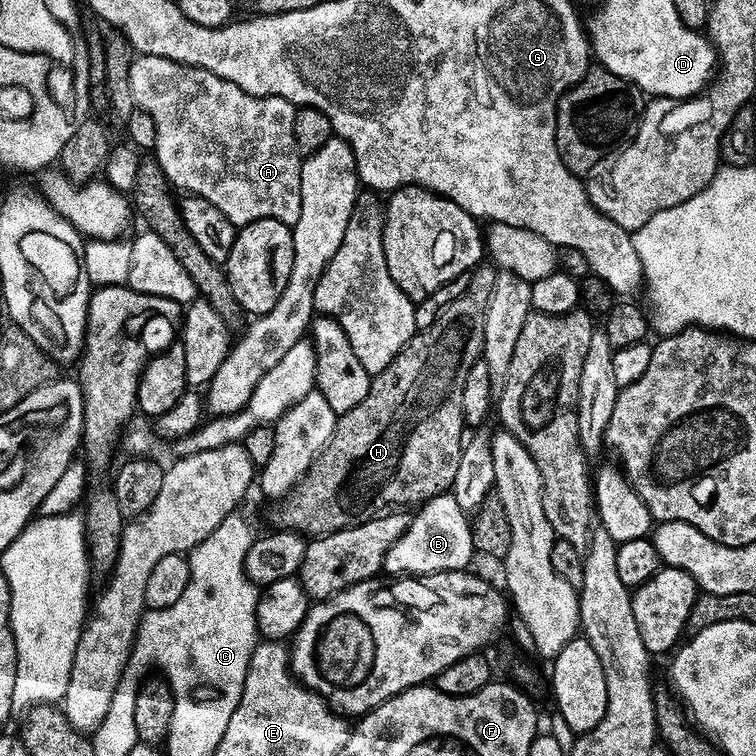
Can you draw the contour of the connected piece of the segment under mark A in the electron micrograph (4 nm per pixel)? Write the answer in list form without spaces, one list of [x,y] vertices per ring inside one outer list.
[[[140,56],[132,65],[132,77],[130,86],[133,88],[137,109],[144,111],[154,120],[157,126],[157,144],[154,151],[154,159],[160,169],[166,174],[169,184],[173,189],[182,193],[200,196],[222,210],[226,218],[236,225],[237,229],[244,228],[247,224],[253,224],[259,220],[277,220],[283,224],[295,225],[302,215],[302,157],[295,142],[295,118],[298,111],[297,105],[291,104],[280,96],[251,96],[246,94],[234,82],[226,82],[226,78],[218,78],[218,74],[210,74],[210,70],[202,70],[194,66],[179,64],[166,58],[157,56]]]

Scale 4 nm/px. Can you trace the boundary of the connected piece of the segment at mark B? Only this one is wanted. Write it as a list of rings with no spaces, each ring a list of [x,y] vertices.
[[[452,494],[436,496],[433,500],[427,501],[419,509],[420,512],[415,517],[411,517],[408,532],[392,547],[386,554],[384,572],[392,578],[423,578],[425,576],[435,576],[437,572],[463,572],[471,569],[472,556],[477,555],[477,550],[472,537],[472,525],[469,513],[456,501]]]

